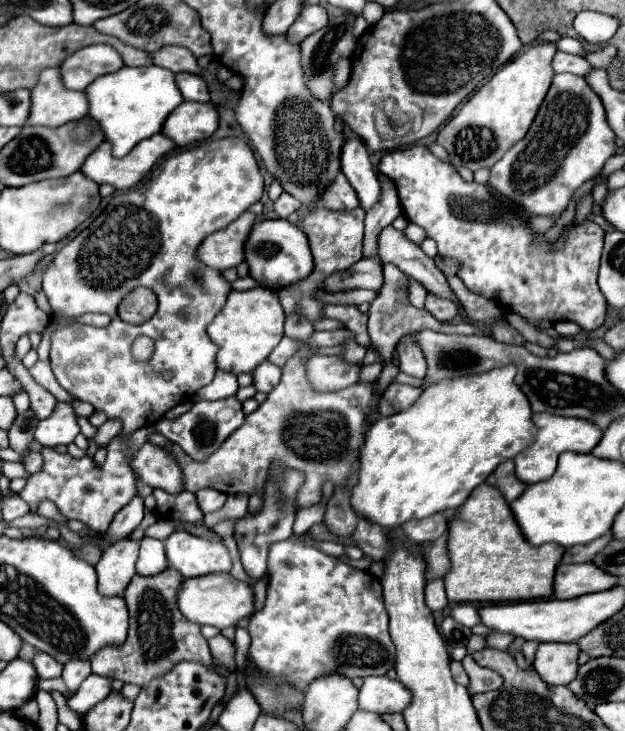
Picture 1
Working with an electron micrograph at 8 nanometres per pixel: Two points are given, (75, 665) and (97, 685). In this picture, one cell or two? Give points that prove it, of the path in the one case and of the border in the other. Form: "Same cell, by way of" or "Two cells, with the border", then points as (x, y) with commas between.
Two cells, with the border (72, 694), (76, 693), (78, 691), (78, 688), (80, 687), (80, 684), (82, 684), (82, 682), (88, 676), (90, 676), (90, 674), (93, 673)

